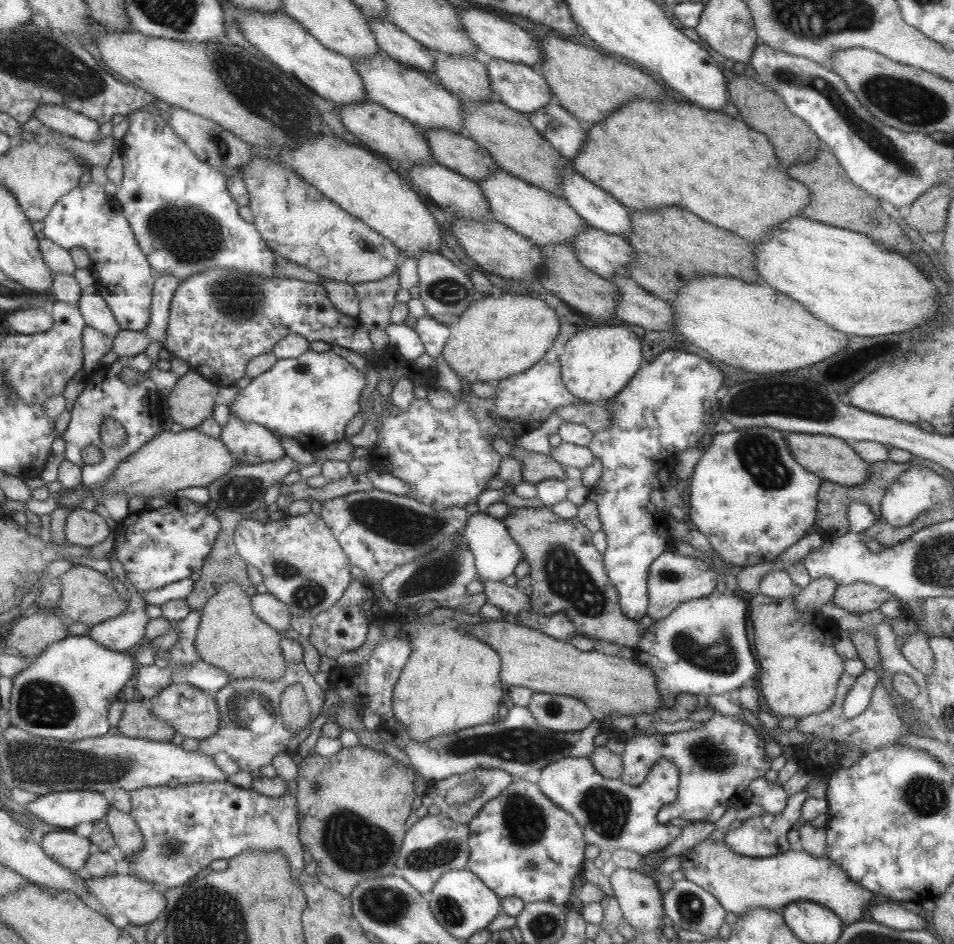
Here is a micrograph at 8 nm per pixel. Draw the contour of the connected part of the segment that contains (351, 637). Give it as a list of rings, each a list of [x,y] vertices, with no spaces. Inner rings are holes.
[[[352,580],[340,600],[311,620],[313,623],[312,632],[308,637],[320,655],[336,660],[343,652],[354,651],[366,642],[366,634],[368,634],[368,626],[372,623],[372,618],[367,617],[360,606],[367,600],[376,597],[375,588],[369,588],[358,580]]]

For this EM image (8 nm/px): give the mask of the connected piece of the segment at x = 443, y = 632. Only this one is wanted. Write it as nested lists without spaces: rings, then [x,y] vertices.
[[[416,617],[413,623],[418,629],[409,637],[412,653],[394,687],[392,700],[392,711],[405,727],[409,739],[422,742],[480,724],[498,722],[501,719],[498,708],[507,687],[500,679],[500,654],[462,627],[452,628],[444,624],[424,625],[420,623],[419,617]]]

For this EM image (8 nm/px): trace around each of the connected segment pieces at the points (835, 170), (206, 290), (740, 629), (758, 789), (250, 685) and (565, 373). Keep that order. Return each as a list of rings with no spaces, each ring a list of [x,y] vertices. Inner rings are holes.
[[[822,147],[812,161],[796,163],[789,166],[786,172],[793,180],[810,188],[812,199],[804,207],[804,217],[866,234],[879,245],[905,256],[908,256],[908,252],[912,252],[912,241],[906,232],[882,209],[877,197],[868,194],[849,180],[832,150]]]
[[[208,268],[183,280],[174,292],[169,310],[169,326],[166,330],[166,340],[162,342],[172,357],[185,360],[190,368],[199,372],[212,384],[234,386],[244,378],[250,360],[255,356],[272,353],[272,348],[278,340],[286,335],[302,335],[310,342],[324,340],[348,346],[346,338],[352,338],[357,327],[362,326],[358,318],[345,316],[338,312],[328,298],[321,283],[306,282],[296,278],[260,278],[240,270],[222,270],[222,268]]]
[[[726,590],[723,594],[715,593],[708,597],[682,602],[670,615],[654,621],[645,629],[644,635],[634,648],[635,658],[654,671],[665,712],[673,709],[676,696],[681,692],[696,694],[701,698],[706,698],[709,694],[735,694],[738,688],[758,674],[759,665],[750,650],[750,642],[746,636],[746,610],[748,604],[740,598],[738,592],[730,594]]]
[[[765,777],[753,780],[748,790],[748,801],[751,804],[760,805],[764,813],[782,814],[790,798],[781,784],[768,781]]]
[[[304,662],[288,664],[284,676],[280,679],[232,678],[227,685],[224,685],[224,688],[220,688],[215,693],[216,704],[220,711],[220,726],[212,736],[199,741],[198,753],[210,755],[214,759],[218,752],[224,751],[236,761],[240,770],[252,772],[268,764],[272,765],[277,754],[296,749],[299,746],[300,736],[288,731],[282,725],[279,714],[282,693],[286,687],[296,683],[304,687],[310,710],[312,710],[312,720],[314,720],[316,716],[320,716],[318,712],[321,712],[326,691],[316,683],[314,675],[307,670]]]
[[[624,326],[582,328],[565,344],[559,354],[562,381],[574,396],[588,403],[614,398],[640,370],[643,359],[638,334]]]

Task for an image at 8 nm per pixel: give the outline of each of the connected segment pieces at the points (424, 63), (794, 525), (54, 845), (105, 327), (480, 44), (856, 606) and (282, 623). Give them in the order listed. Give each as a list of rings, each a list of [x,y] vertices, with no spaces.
[[[384,17],[369,22],[379,50],[385,56],[391,56],[399,64],[422,72],[433,73],[435,59],[430,49],[413,40],[401,28]]]
[[[754,426],[748,427],[746,430],[734,429],[731,432],[718,433],[708,441],[707,448],[704,453],[702,453],[698,463],[696,463],[694,472],[688,480],[688,486],[690,488],[690,507],[688,507],[687,515],[690,516],[690,520],[694,523],[697,530],[707,536],[714,551],[716,551],[726,563],[730,563],[730,566],[734,565],[735,567],[742,568],[777,560],[790,546],[793,546],[796,542],[804,538],[810,527],[816,525],[818,490],[820,490],[820,484],[822,484],[824,480],[814,475],[814,473],[808,472],[808,469],[802,467],[802,465],[796,464],[796,459],[794,459],[792,453],[790,453],[790,447],[788,447],[788,443],[786,443],[784,438],[784,432],[766,426]]]
[[[68,830],[50,831],[40,840],[44,852],[72,871],[83,868],[90,855],[90,839]]]
[[[93,284],[82,289],[78,308],[87,326],[100,330],[112,339],[118,336],[120,324],[117,324],[108,303],[99,295],[98,286]]]
[[[470,8],[470,10],[459,10],[459,14],[462,28],[464,28],[469,40],[472,40],[478,51],[482,51],[494,59],[506,60],[514,64],[526,64],[535,69],[543,62],[543,51],[535,42],[532,32],[526,31],[512,23],[508,18],[506,19],[502,16],[501,13],[492,12],[492,10],[483,11],[483,9],[476,10],[476,8]]]
[[[866,582],[838,586],[833,596],[836,606],[853,614],[866,615],[870,611],[880,609],[884,602],[884,592],[877,585]]]
[[[256,594],[251,598],[252,610],[262,621],[279,632],[290,629],[293,614],[288,605],[278,601],[272,594]]]

